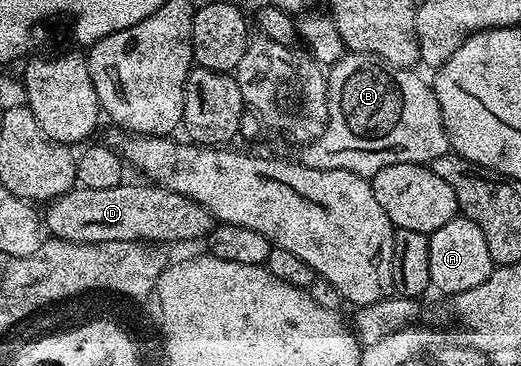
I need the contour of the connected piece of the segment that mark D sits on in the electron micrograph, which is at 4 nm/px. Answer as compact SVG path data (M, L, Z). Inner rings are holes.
M124 181L119 187L112 189L88 189L81 185L60 197L51 199L44 211L44 227L56 239L69 243L107 243L108 241L143 242L147 245L166 243L190 243L193 239L205 240L210 230L216 225L214 216L196 201L184 197L180 193L172 193L166 187L151 185L149 182L130 183Z

